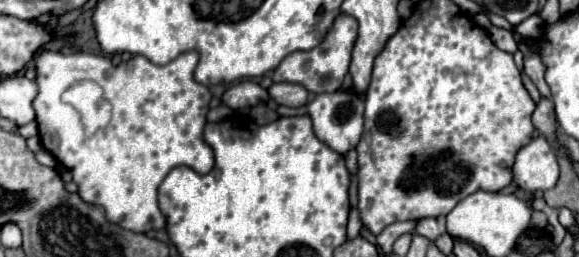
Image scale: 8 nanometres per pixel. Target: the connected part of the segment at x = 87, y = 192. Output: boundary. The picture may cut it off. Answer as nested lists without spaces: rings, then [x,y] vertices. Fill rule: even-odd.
[[[41,50],[35,56],[35,66],[37,66],[35,82],[39,86],[39,94],[33,100],[33,108],[37,112],[41,146],[47,152],[51,152],[55,160],[71,172],[73,182],[79,188],[77,194],[81,196],[81,200],[85,200],[87,204],[101,206],[109,222],[119,224],[121,228],[127,228],[131,232],[149,232],[165,228],[167,218],[157,204],[157,188],[163,182],[163,178],[169,174],[169,170],[173,170],[175,166],[189,166],[199,174],[207,174],[213,168],[213,150],[203,140],[211,92],[207,86],[199,84],[193,78],[197,62],[199,62],[199,52],[185,52],[165,66],[157,66],[149,62],[145,56],[133,56],[131,60],[121,62],[117,66],[113,66],[113,62],[107,56],[85,54],[85,52],[61,54],[61,52]],[[77,80],[95,80],[97,84],[101,84],[105,88],[105,96],[113,104],[113,118],[109,126],[91,138],[85,136],[83,122],[77,110],[61,102],[63,90]]]

